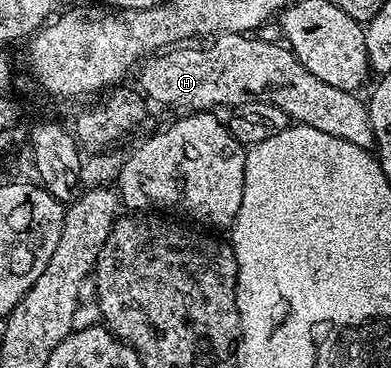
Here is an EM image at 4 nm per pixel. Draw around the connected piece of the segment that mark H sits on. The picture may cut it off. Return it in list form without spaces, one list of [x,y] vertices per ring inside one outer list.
[[[228,32],[204,44],[207,44],[204,48],[175,46],[150,57],[138,69],[138,72],[140,71],[138,87],[142,95],[148,101],[156,100],[159,104],[168,104],[171,108],[183,108],[179,110],[190,110],[191,112],[214,108],[231,110],[238,105],[246,104],[250,98],[260,105],[262,103],[272,104],[273,107],[280,108],[285,115],[292,116],[295,124],[313,126],[313,130],[321,130],[337,138],[345,138],[345,142],[353,142],[368,150],[375,148],[375,135],[371,125],[371,115],[367,112],[367,104],[359,101],[355,92],[337,90],[337,86],[329,86],[329,82],[321,82],[321,78],[309,74],[309,70],[301,66],[301,62],[291,53],[290,48],[282,43],[270,44],[257,40],[251,34]]]

